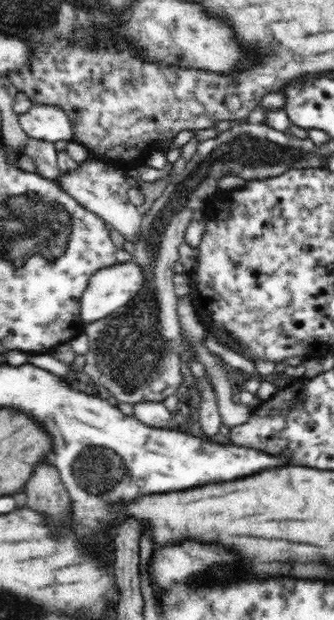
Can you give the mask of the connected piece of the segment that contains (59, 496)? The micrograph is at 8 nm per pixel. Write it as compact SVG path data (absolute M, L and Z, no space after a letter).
M41 461L29 477L29 483L25 485L27 507L45 513L55 523L61 523L71 509L71 499L65 499L69 493L59 477L59 471L51 465Z

